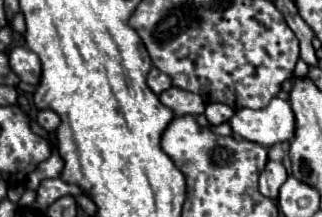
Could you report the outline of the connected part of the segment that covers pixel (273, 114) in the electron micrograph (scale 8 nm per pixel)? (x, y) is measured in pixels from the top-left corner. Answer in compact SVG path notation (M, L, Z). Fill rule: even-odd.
M274 97L262 109L238 109L228 121L234 135L272 147L294 135L294 113L286 99Z

